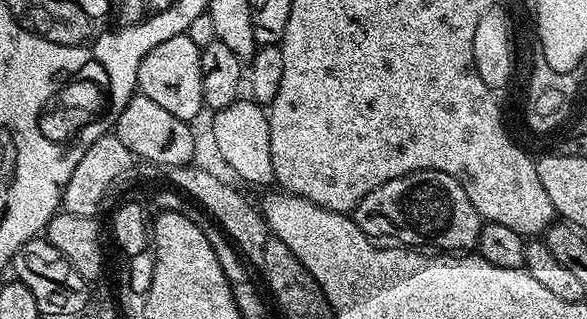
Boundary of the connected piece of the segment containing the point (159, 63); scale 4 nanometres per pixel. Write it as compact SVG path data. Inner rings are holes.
M179 33L174 35L174 39L166 39L166 43L158 43L158 47L154 47L154 51L150 51L138 67L136 87L139 93L146 95L146 99L170 111L170 115L189 123L195 122L205 103L202 99L200 48L194 39L190 39L187 33Z

